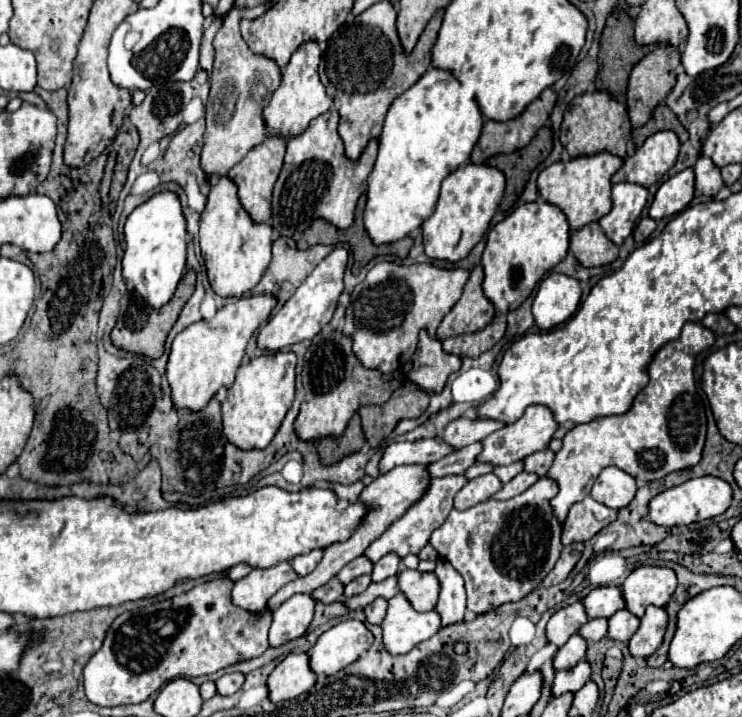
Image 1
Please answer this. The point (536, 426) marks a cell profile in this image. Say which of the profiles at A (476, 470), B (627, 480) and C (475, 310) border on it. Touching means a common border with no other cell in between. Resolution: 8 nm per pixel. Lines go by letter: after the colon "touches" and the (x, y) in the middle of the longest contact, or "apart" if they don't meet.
A: touches (486, 462)
B: apart
C: apart

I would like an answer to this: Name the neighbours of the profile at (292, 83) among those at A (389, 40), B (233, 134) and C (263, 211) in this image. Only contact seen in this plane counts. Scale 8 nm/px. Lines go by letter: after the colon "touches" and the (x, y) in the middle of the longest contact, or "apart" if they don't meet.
A: touches (328, 94)
B: touches (266, 104)
C: touches (278, 136)

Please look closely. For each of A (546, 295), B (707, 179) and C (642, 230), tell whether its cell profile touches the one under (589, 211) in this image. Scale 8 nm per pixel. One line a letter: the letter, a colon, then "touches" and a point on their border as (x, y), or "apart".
A: apart
B: apart
C: apart

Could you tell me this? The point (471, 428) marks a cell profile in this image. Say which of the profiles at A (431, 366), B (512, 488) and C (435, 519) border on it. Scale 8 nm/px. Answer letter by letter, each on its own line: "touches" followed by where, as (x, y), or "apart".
A: apart
B: apart
C: apart

